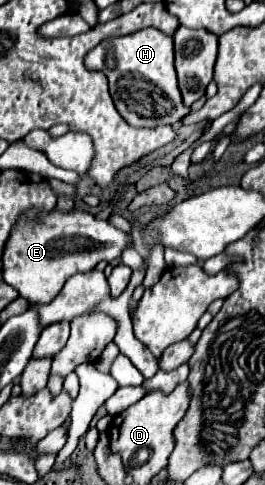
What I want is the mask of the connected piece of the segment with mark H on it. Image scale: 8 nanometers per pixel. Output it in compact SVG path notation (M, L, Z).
M141 29L127 37L109 37L101 41L83 59L89 71L105 73L109 81L109 93L119 115L133 127L177 125L191 113L183 105L177 75L173 67L173 39L159 29Z

